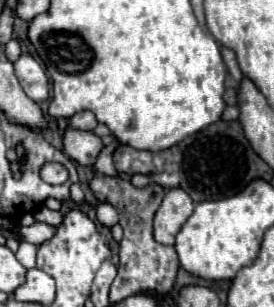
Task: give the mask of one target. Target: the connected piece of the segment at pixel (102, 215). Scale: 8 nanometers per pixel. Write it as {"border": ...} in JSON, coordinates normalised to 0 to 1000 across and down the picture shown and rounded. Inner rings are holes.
{"border":[[[358,661],[358,720],[372,733],[409,739],[416,726],[431,726],[431,694],[401,661]]]}

